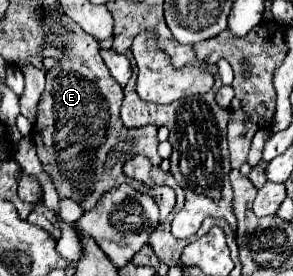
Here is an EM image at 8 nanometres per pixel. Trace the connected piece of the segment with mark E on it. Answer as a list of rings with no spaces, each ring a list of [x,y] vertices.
[[[62,17],[62,27],[58,33],[60,39],[54,39],[54,47],[64,51],[64,57],[58,59],[58,65],[48,71],[46,89],[42,93],[40,105],[38,105],[38,121],[32,129],[32,141],[38,151],[38,159],[44,167],[44,171],[54,179],[58,195],[70,197],[78,201],[84,211],[92,209],[102,193],[106,193],[112,187],[118,187],[120,183],[128,183],[137,191],[154,195],[160,207],[160,221],[168,217],[176,203],[176,195],[170,187],[162,185],[144,185],[132,181],[122,173],[120,161],[114,169],[106,171],[104,167],[98,169],[94,163],[90,163],[90,151],[80,153],[80,145],[90,145],[90,137],[96,137],[96,133],[120,133],[120,137],[134,137],[136,145],[130,155],[144,155],[150,159],[154,167],[160,167],[162,157],[158,155],[158,139],[156,139],[156,127],[144,125],[144,129],[126,129],[120,121],[120,103],[122,103],[122,87],[114,81],[110,75],[104,59],[100,57],[98,41],[84,33],[72,19]]]

